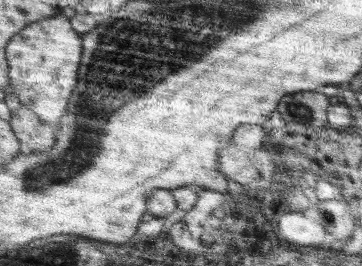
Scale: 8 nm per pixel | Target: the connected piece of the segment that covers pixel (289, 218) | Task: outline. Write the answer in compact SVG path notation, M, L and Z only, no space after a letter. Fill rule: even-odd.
M287 211L283 218L279 218L277 230L285 240L301 244L301 248L317 246L325 240L325 230L299 212Z

